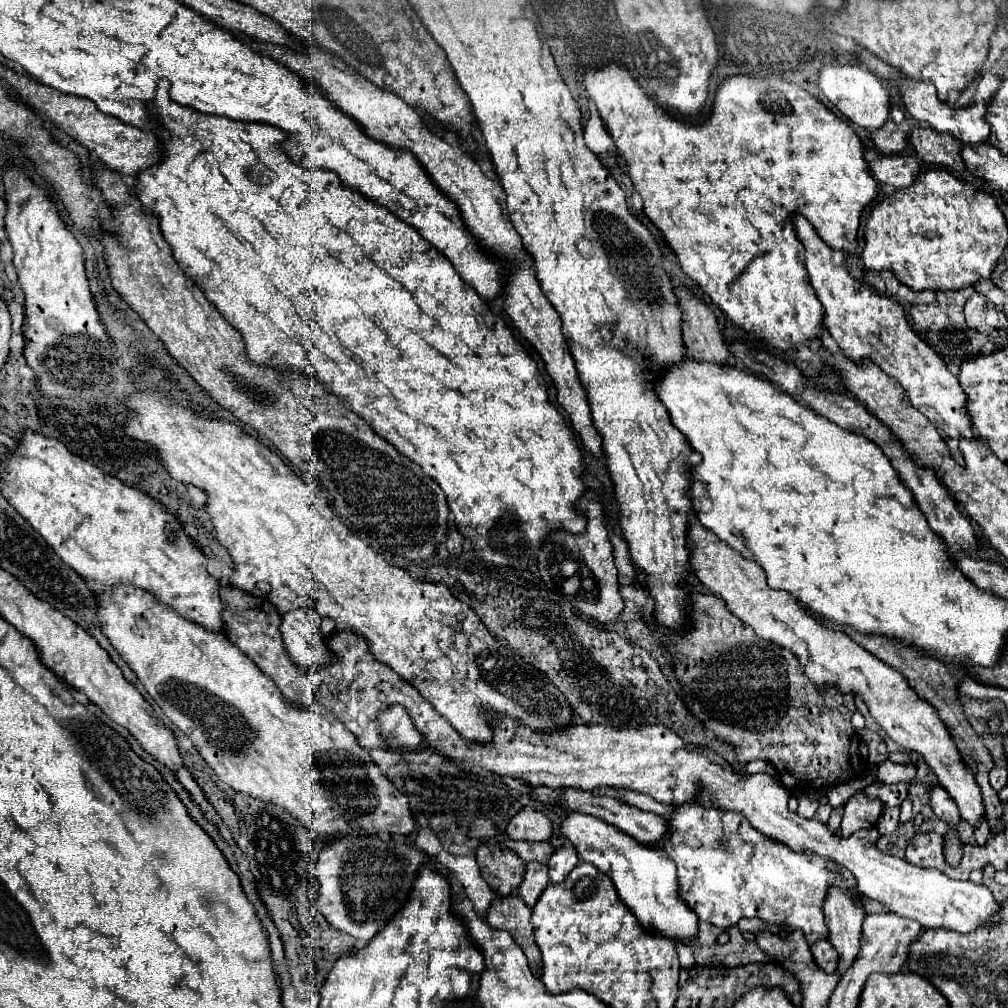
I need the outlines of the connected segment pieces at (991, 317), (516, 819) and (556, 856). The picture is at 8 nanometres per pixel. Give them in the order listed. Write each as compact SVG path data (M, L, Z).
M973 292L969 296L969 300L965 302L967 326L977 330L977 332L991 334L993 330L999 330L1001 328L1001 318L1003 318L1003 314L983 294Z
M525 806L511 818L507 826L507 836L511 840L527 840L527 842L549 840L551 820L543 812L531 806Z
M565 846L557 848L553 852L553 856L549 858L549 878L551 878L551 882L561 884L577 864L579 864L579 858L577 858L577 852L573 850L573 846L571 848L565 848Z

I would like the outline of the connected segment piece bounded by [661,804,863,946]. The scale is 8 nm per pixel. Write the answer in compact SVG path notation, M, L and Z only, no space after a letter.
M685 804L675 808L669 824L671 834L661 844L677 864L681 896L685 898L685 902L689 902L689 906L703 922L711 922L719 928L729 928L735 926L741 918L759 916L769 924L787 924L791 928L803 930L807 944L813 946L815 942L829 938L829 930L823 918L823 902L831 886L845 890L855 902L863 904L863 898L857 894L849 872L837 874L837 870L829 868L829 862L825 862L823 858L805 858L805 854L797 854L785 844L765 838L765 834L757 832L743 814L725 812L719 808L703 808L699 804Z

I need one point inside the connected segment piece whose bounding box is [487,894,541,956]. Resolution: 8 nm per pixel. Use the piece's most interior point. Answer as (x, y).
(511, 914)

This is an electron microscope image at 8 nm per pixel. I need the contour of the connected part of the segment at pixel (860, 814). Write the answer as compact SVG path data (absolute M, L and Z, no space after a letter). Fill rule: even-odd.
M855 792L843 806L843 820L841 820L841 834L851 836L863 828L875 828L879 816L883 812L881 800L867 800L863 792Z

